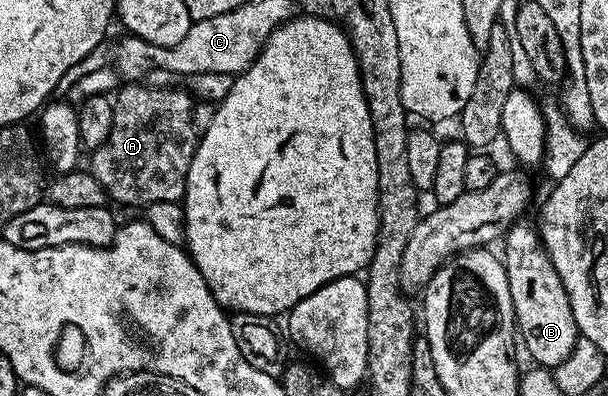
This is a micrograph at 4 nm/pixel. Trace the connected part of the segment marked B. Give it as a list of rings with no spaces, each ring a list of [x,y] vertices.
[[[520,227],[509,228],[502,240],[502,259],[506,278],[510,282],[516,330],[519,339],[524,339],[525,350],[536,359],[533,361],[553,370],[566,361],[575,348],[578,333],[574,310],[562,286],[562,278],[558,278],[558,270],[554,270],[554,262],[550,262],[548,251],[544,249],[544,243],[540,240],[539,231],[535,227]]]

